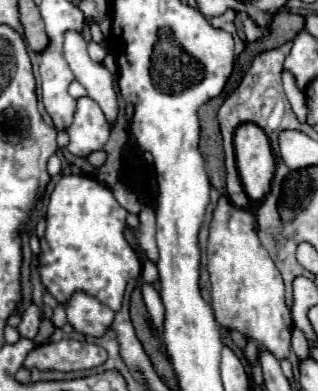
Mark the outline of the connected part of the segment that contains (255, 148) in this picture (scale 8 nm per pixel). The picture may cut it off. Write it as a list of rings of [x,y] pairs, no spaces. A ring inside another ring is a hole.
[[[241,124],[235,130],[233,142],[243,188],[253,202],[259,202],[267,194],[275,172],[269,138],[257,124]]]

